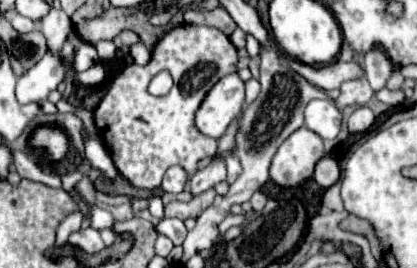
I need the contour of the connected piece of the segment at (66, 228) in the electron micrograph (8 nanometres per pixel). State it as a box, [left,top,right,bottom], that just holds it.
[56,213,82,247]

